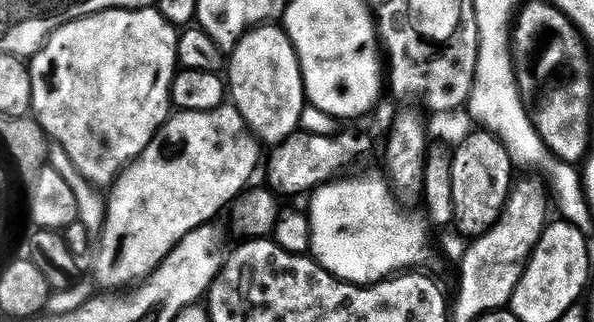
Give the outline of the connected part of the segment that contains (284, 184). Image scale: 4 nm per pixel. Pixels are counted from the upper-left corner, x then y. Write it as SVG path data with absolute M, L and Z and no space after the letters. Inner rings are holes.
M300 131L279 146L272 148L271 158L268 161L266 158L265 161L268 181L266 184L284 198L295 197L298 193L310 195L322 185L332 184L346 165L361 160L371 149L371 137L367 133L337 133L328 135Z

